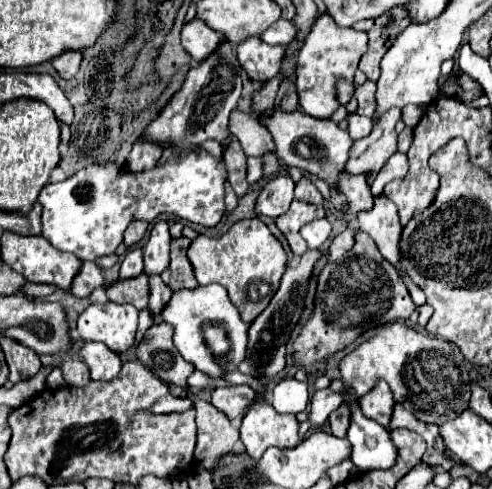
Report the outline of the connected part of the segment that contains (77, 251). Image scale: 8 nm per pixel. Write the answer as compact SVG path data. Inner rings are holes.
M193 150L185 156L175 158L173 162L167 162L163 166L157 166L157 168L153 168L149 172L141 172L141 174L131 174L113 162L109 162L105 166L93 164L93 166L79 170L77 174L69 176L63 182L47 184L41 188L39 198L37 198L39 204L43 206L41 236L47 238L57 250L71 252L81 260L95 260L99 256L115 252L117 246L123 242L123 232L125 232L127 224L137 218L155 222L159 218L159 214L167 212L167 214L175 214L187 222L215 226L225 212L225 202L223 202L223 194L225 194L223 180L225 178L227 178L225 166L219 160L215 160L211 154L207 154L205 150Z

